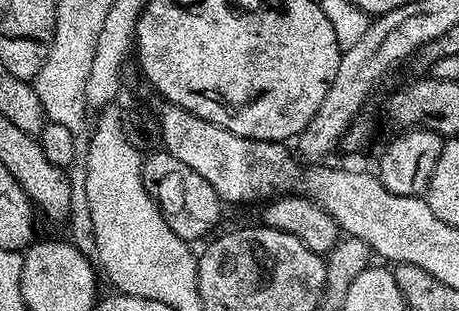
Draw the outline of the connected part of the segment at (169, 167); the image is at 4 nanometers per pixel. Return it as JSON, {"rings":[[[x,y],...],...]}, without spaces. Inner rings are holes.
{"rings":[[[166,152],[151,155],[148,153],[144,157],[143,183],[149,196],[159,205],[160,212],[165,216],[165,224],[169,224],[176,236],[188,244],[195,244],[198,238],[206,239],[206,234],[218,224],[225,209],[224,203],[208,180]]]}

